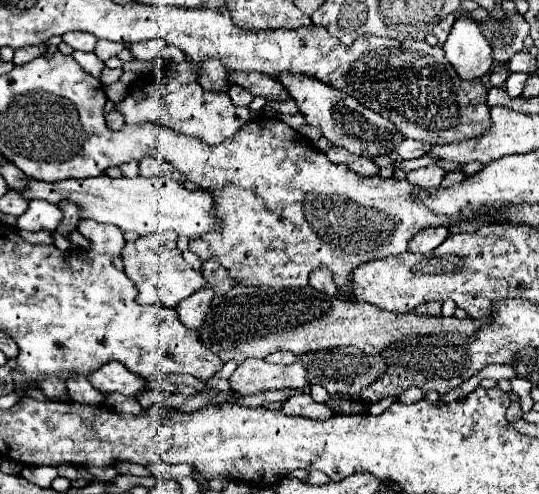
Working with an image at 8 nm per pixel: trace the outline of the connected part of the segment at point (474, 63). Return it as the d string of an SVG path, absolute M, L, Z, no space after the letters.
M460 16L452 32L442 46L446 60L454 66L456 74L462 80L476 80L490 72L492 68L492 46L480 34L480 28L474 20Z

